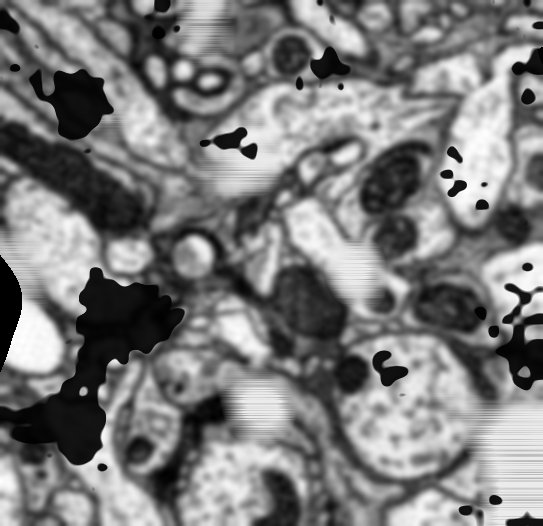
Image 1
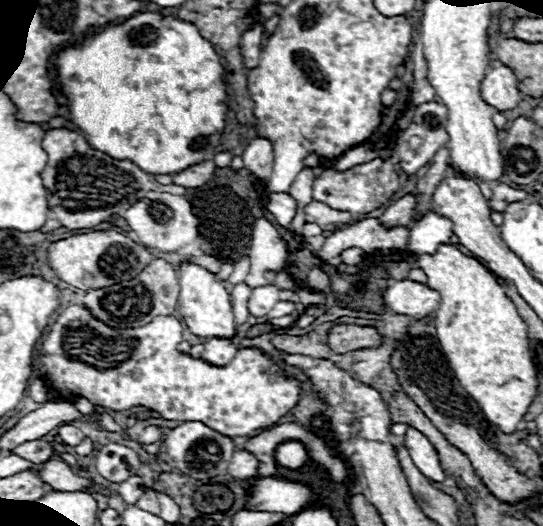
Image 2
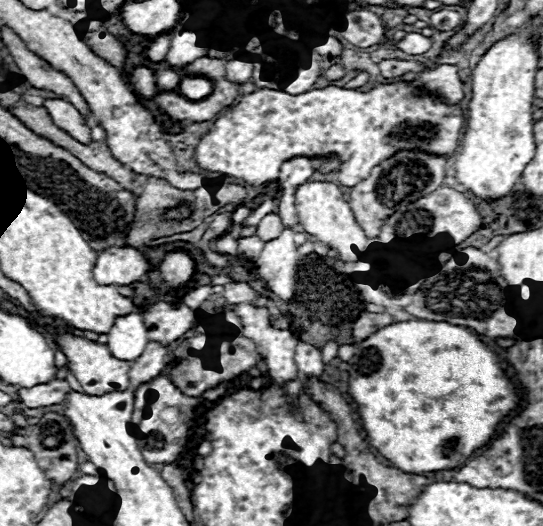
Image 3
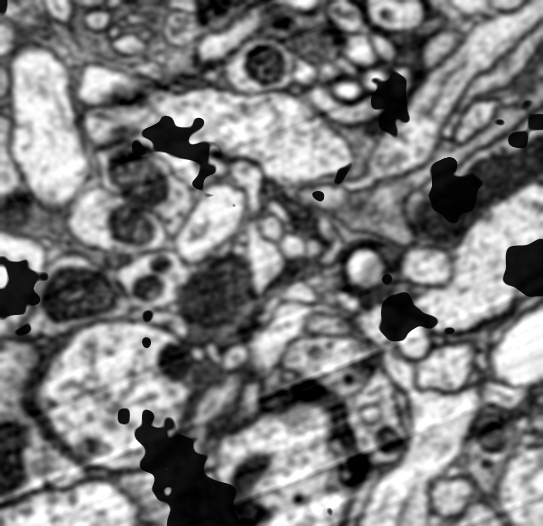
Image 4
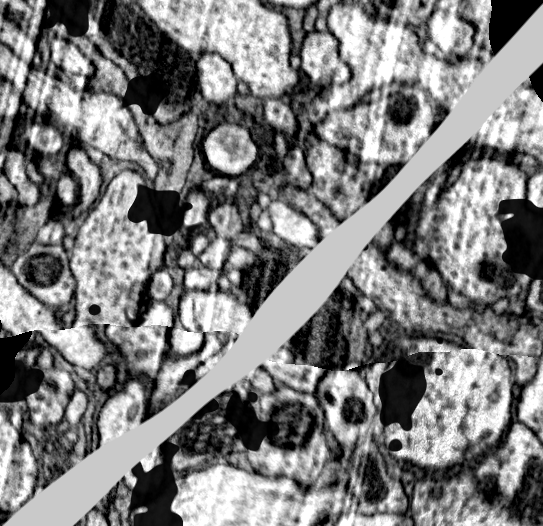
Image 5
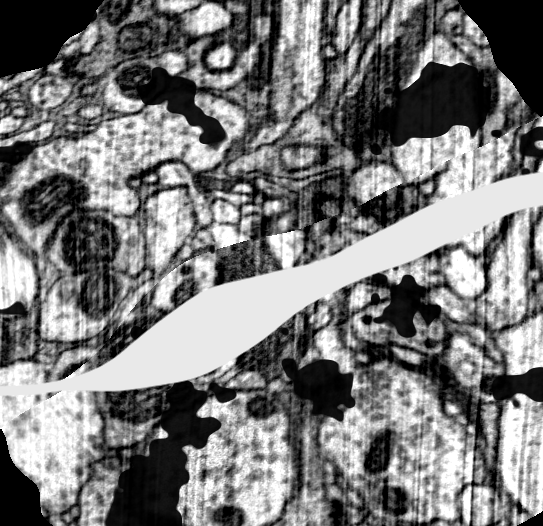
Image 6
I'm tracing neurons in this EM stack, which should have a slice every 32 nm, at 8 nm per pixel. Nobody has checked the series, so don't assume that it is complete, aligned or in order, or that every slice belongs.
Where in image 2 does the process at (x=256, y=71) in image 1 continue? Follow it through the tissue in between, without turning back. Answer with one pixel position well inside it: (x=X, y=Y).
(x=244, y=464)

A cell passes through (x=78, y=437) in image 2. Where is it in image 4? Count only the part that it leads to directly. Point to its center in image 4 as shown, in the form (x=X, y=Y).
(x=126, y=45)

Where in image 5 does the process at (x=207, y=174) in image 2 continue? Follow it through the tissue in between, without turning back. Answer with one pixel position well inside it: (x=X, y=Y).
(x=374, y=380)

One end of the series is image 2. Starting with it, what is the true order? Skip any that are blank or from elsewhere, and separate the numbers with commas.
2, 6, 3, 4, 1, 5

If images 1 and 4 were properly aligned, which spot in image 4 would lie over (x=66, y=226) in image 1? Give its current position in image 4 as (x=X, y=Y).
(x=492, y=237)

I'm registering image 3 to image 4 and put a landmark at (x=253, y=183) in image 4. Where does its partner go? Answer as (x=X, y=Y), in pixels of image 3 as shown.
(x=289, y=183)

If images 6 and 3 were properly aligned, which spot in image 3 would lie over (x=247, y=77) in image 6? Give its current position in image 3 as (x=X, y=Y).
(x=184, y=117)

